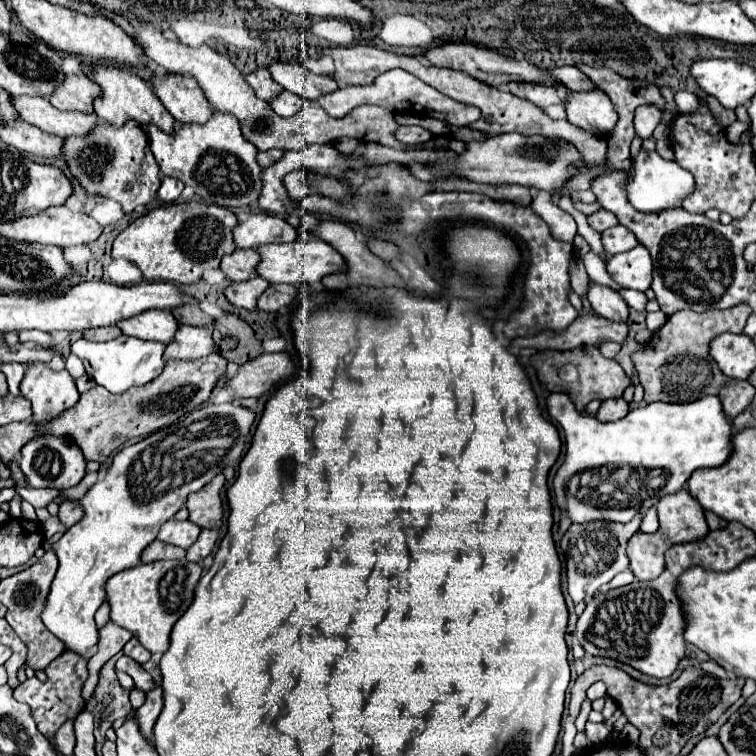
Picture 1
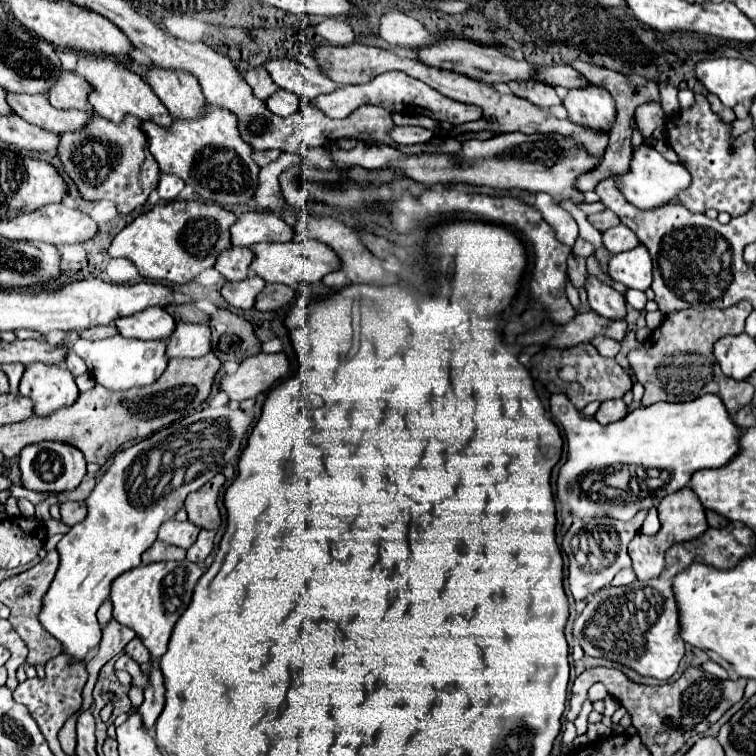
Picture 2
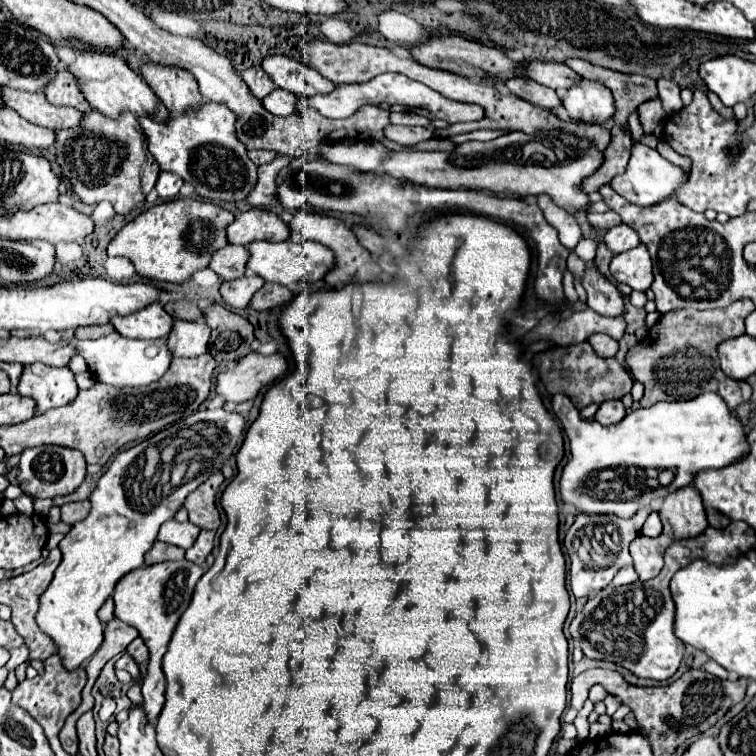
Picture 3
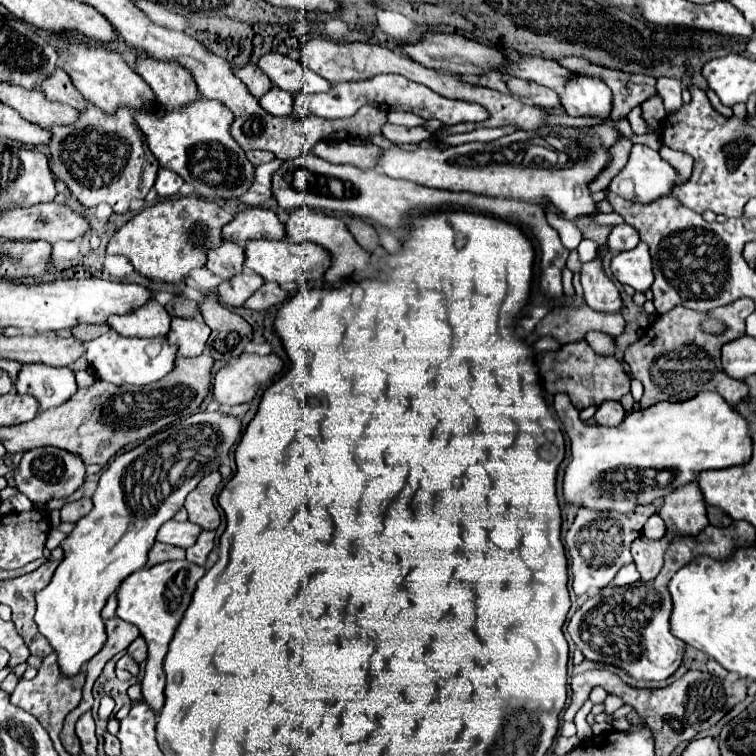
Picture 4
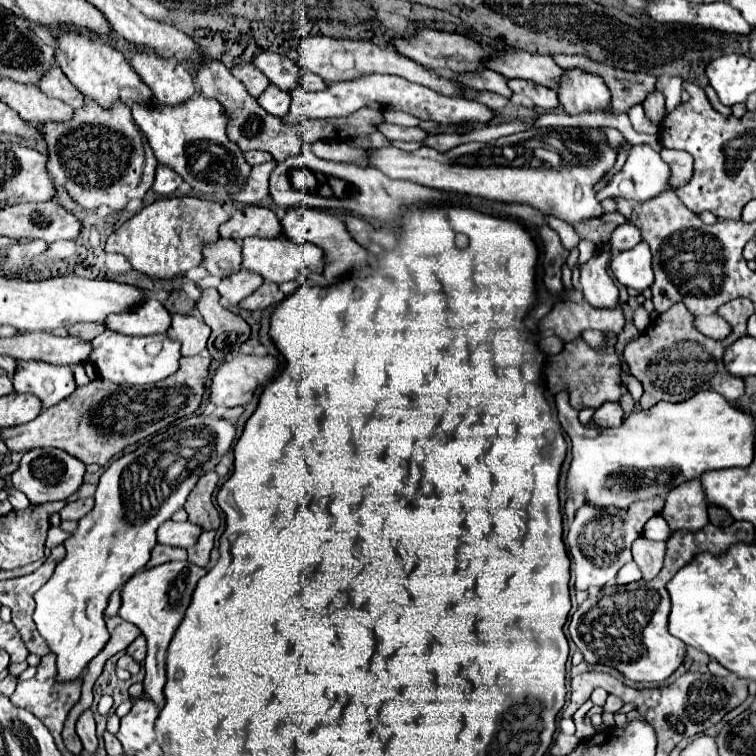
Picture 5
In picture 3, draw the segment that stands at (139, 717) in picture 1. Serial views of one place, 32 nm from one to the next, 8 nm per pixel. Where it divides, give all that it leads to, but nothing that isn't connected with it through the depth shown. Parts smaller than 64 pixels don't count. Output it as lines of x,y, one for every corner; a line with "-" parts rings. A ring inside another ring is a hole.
188,560
160,562
160,564
152,564
152,566
144,566
144,568
136,568
136,570
128,572
122,580
116,582
116,588
112,592
114,616
118,620
122,620
124,624
130,624
132,628
136,628
140,638
144,640
144,644
150,650
148,674
146,674
148,678
144,678
144,684
142,684
142,694
144,694
142,708
144,708
146,720
150,724
156,722
156,718
164,706
164,690
166,690
164,684
166,684
166,680
162,678
162,668
160,668
162,656
166,654
170,636
172,636
180,616
188,608
194,586
202,574
204,574
204,570
198,564
192,564

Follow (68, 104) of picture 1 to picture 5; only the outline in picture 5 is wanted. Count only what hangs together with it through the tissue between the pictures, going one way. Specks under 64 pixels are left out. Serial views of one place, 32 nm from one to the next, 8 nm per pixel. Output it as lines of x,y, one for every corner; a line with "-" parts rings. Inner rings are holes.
54,66
50,72
46,72
40,80
40,90
50,96
50,98
58,98
66,104
70,104
72,108
82,108
84,106
84,96
80,94
80,90
64,76
64,72
60,72
58,66

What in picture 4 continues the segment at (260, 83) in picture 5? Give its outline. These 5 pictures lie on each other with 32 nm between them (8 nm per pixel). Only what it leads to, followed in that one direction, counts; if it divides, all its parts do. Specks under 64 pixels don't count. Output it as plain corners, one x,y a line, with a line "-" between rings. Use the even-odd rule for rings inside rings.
250,64
250,66
236,70
236,76
248,86
250,94
256,98
264,96
264,92
268,92
268,88
272,88
268,76
264,76
264,72
260,72
260,68
256,64

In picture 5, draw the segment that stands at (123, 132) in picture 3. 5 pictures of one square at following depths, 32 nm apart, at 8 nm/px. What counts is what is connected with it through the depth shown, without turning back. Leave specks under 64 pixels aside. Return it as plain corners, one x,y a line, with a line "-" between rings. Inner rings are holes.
86,98
84,108
76,110
74,118
64,124
48,122
42,126
48,146
48,172
54,184
62,184
68,194
82,206
82,208
98,208
100,204
110,206
114,212
124,212
132,198
144,198
150,190
156,174
156,158
146,142
146,136
140,132
136,122
132,120
130,108
126,104
114,104
114,108
104,110
94,100

